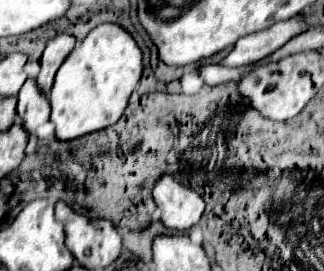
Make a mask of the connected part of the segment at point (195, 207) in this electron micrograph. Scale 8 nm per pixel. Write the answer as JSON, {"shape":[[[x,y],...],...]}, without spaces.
{"shape":[[[164,175],[154,187],[154,199],[160,211],[160,221],[168,229],[186,233],[198,225],[204,213],[204,201],[192,189],[176,183],[170,175]]]}

